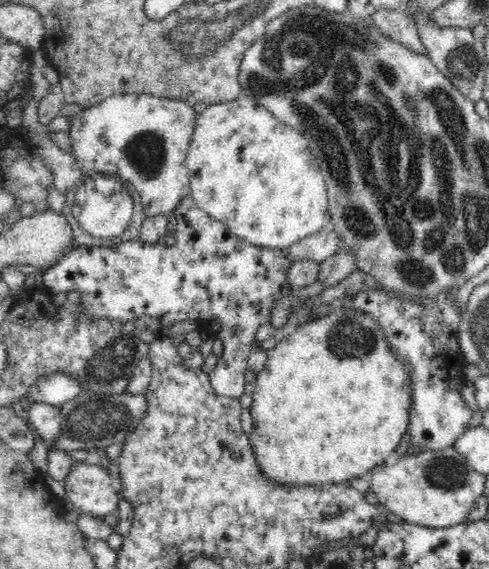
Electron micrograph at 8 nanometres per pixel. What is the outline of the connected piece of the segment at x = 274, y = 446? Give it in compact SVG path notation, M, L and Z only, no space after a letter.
M352 307L335 309L317 319L311 319L287 332L274 348L265 351L268 355L265 367L256 375L250 414L253 427L248 433L251 447L255 452L255 459L260 472L275 486L323 486L326 483L349 483L353 479L361 478L377 465L382 465L386 457L393 453L408 428L408 415L411 407L410 369L404 365L402 359L389 347L383 330L369 313L363 313Z

